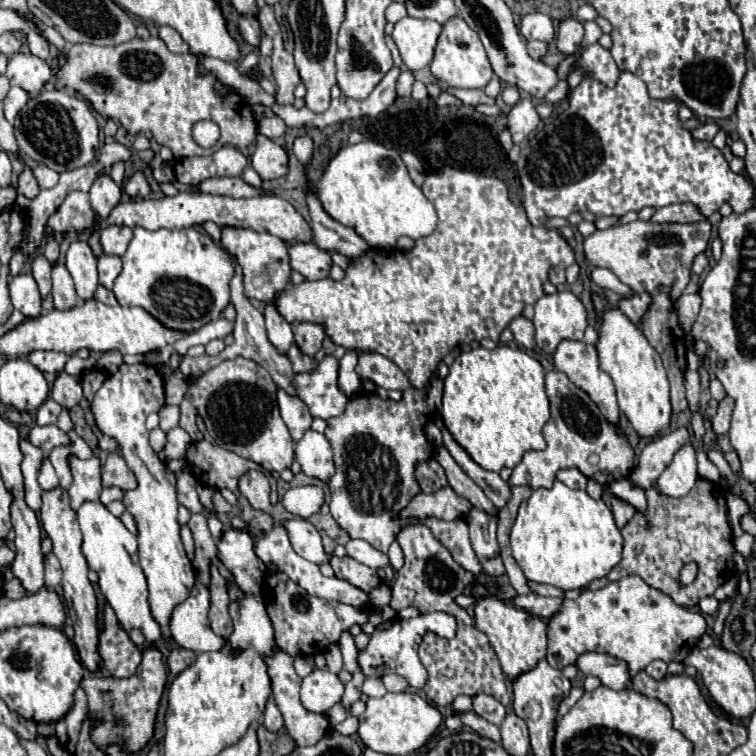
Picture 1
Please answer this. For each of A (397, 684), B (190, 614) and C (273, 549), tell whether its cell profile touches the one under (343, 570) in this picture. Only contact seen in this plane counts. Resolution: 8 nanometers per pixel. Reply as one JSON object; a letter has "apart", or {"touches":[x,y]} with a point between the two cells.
{"A":"apart","B":"apart","C":{"touches":[350,583]}}

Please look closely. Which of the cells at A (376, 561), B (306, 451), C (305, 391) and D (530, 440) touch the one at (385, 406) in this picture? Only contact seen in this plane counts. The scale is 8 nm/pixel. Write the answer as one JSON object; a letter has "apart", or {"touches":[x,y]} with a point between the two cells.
{"A":{"touches":[369,544]},"B":{"touches":[332,455]},"C":{"touches":[341,413]},"D":{"touches":[442,395]}}

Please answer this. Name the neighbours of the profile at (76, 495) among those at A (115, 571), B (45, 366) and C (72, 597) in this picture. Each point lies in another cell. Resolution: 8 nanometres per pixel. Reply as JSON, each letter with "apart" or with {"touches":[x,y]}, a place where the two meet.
{"A":{"touches":[85,501]},"B":"apart","C":{"touches":[69,503]}}

